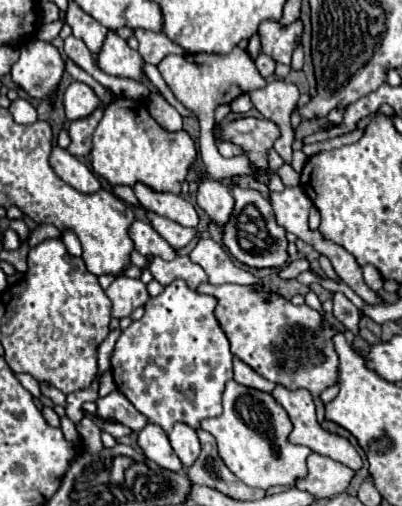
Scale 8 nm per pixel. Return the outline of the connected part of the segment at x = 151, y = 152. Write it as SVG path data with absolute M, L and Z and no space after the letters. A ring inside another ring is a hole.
M116 97L104 109L104 117L93 133L90 165L92 171L104 177L110 185L132 187L134 181L140 181L154 191L180 195L180 185L184 183L186 173L194 165L196 157L196 143L184 129L174 133L166 131L150 115L146 101Z

